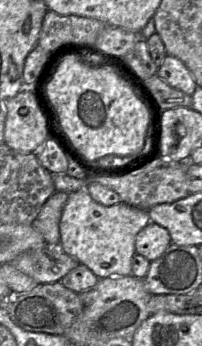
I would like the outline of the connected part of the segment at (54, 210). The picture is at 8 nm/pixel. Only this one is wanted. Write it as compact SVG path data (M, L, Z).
M55 191L42 206L32 227L44 238L48 246L60 244L59 222L69 193Z

